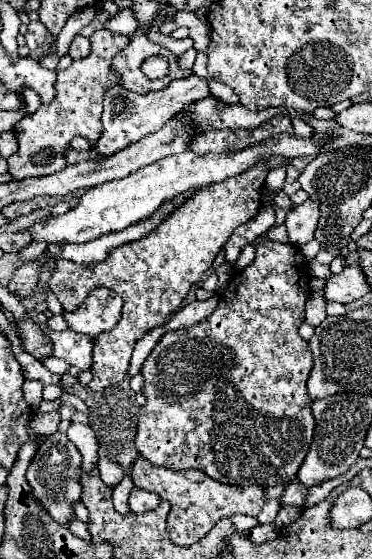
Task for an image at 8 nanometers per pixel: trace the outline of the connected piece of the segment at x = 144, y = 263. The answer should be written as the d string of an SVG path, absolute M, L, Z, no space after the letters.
M258 162L254 168L202 188L198 194L178 206L150 236L118 246L110 252L108 260L94 266L78 266L68 260L56 262L56 272L50 278L50 288L60 300L64 312L76 312L84 298L94 288L110 288L122 296L122 320L114 329L105 332L94 342L94 380L88 384L92 390L118 386L118 382L130 380L126 370L138 338L156 326L162 326L170 314L174 314L192 284L212 266L220 248L228 242L232 232L252 220L260 208L260 194L266 180L266 162Z

